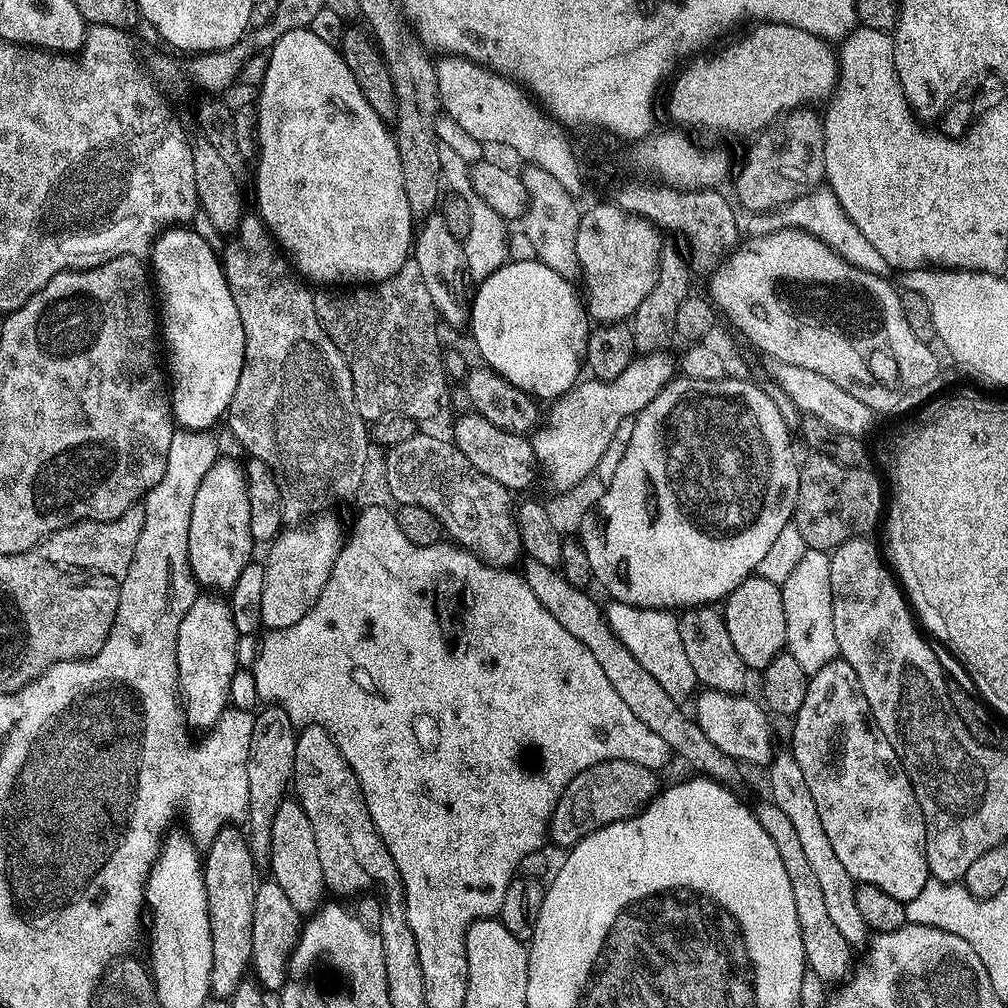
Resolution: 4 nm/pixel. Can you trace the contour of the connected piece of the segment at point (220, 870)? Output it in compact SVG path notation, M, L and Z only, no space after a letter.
M239 827L223 828L206 845L202 856L204 889L208 903L208 921L212 939L209 993L215 999L227 1000L246 979L252 962L251 928L254 922L254 900L258 885L258 865L248 849L248 837Z

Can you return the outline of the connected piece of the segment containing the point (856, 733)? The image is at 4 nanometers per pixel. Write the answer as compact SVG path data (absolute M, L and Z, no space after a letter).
M837 658L822 666L822 670L811 673L806 702L802 702L802 710L798 710L791 724L791 754L798 766L802 766L806 786L810 786L810 795L818 805L822 827L830 838L830 846L834 846L834 854L842 858L846 874L861 884L886 890L890 898L905 902L915 898L930 879L924 853L926 822L910 786L910 778L898 754L894 754L894 746L886 742L886 734L882 734L882 730L878 730L878 722L874 722L870 702L866 702L866 694L862 694L854 669Z

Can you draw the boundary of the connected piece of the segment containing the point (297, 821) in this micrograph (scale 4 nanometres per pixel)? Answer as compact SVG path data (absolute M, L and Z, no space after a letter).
M286 802L278 806L278 814L270 830L270 850L271 879L282 888L295 910L301 914L315 913L325 903L326 889L322 878L322 862L318 862L314 830L310 827L310 818L306 818L299 803Z

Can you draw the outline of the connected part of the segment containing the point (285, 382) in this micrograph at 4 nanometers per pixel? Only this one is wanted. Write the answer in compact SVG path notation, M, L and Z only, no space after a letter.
M245 214L240 219L236 238L236 242L230 245L225 252L222 252L222 263L224 265L224 277L230 286L230 294L234 298L234 306L238 306L238 314L242 318L242 330L246 334L246 350L244 351L242 374L238 378L234 398L230 402L226 413L226 424L228 420L228 428L232 431L233 438L249 452L247 455L251 459L266 462L266 466L275 474L280 487L280 502L284 505L285 521L300 522L313 514L323 513L327 509L324 508L327 504L332 504L335 500L344 500L347 496L352 496L359 490L360 483L364 480L364 467L368 464L370 428L356 409L354 382L350 374L350 366L344 355L338 350L338 346L328 337L328 332L321 326L318 314L314 310L313 289L299 275L294 274L285 253L274 243L267 226L259 215Z

